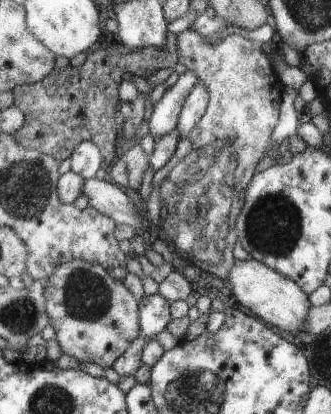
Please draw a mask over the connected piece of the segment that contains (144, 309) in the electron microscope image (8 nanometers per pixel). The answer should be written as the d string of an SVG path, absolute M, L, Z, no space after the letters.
M159 293L141 299L141 330L144 337L152 338L169 327L173 321L172 304Z

